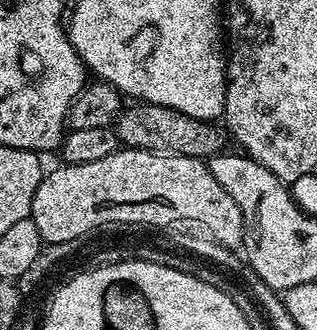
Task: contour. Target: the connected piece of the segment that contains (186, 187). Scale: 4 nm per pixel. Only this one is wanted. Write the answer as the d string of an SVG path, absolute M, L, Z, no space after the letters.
M120 149L101 161L89 161L89 165L59 165L56 171L48 170L43 176L37 193L33 193L31 220L37 225L44 244L70 241L73 237L88 236L91 230L105 228L106 223L149 223L153 227L170 228L173 221L195 222L211 239L231 252L243 246L245 225L237 201L225 193L225 189L213 177L202 158L185 155L158 155L152 151Z

